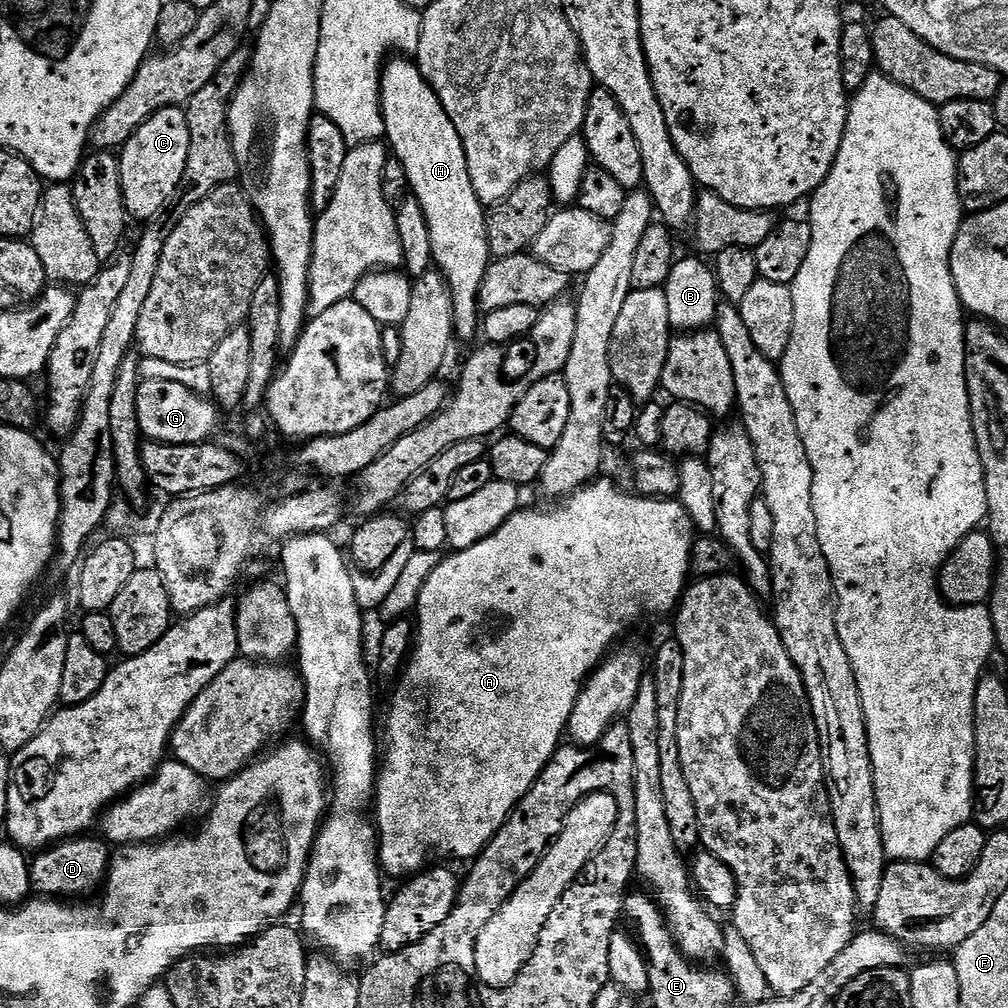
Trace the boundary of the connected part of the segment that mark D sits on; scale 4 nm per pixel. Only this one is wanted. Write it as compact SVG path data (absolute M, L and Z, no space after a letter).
M81 834L67 840L59 840L31 857L28 869L32 879L32 891L44 898L72 898L84 896L103 885L110 863L110 848L99 835Z

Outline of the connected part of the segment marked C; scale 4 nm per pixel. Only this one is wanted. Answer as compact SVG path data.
M183 107L163 108L158 110L136 133L129 138L124 147L119 149L120 161L120 190L124 199L124 210L129 217L139 222L153 220L155 216L169 207L170 201L176 195L176 187L186 170L188 157L188 113Z

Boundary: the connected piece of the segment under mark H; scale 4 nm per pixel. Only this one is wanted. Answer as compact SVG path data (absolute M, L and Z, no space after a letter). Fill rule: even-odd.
M392 58L385 63L380 73L380 108L384 111L387 147L394 153L395 159L402 162L411 195L422 206L422 214L426 214L426 226L430 226L432 263L444 277L451 292L455 335L459 339L461 336L464 340L472 340L478 336L478 329L482 324L478 303L480 287L482 278L486 278L486 270L493 255L486 238L486 208L480 203L474 190L474 182L470 182L470 170L462 138L458 138L458 130L454 130L454 122L450 122L450 114L446 114L438 94L432 89L432 83L421 74L420 65L411 59Z

